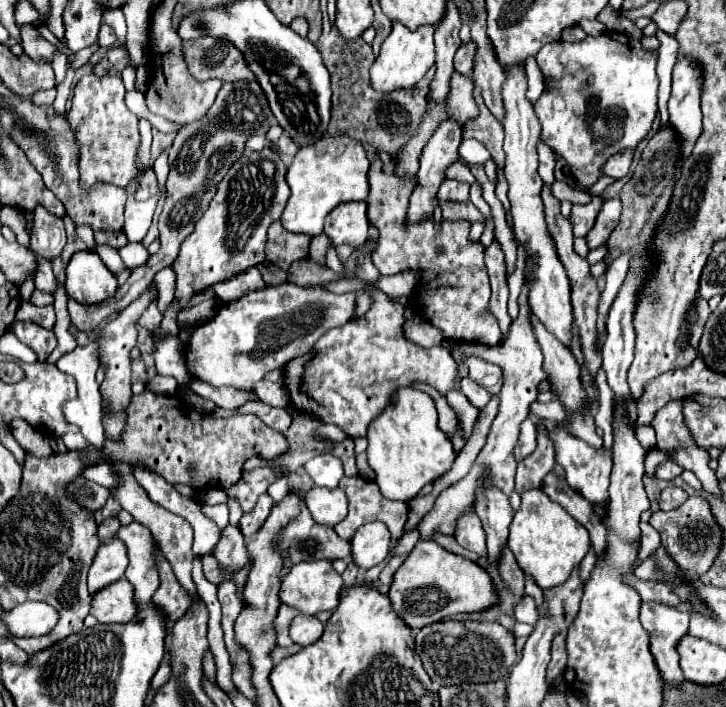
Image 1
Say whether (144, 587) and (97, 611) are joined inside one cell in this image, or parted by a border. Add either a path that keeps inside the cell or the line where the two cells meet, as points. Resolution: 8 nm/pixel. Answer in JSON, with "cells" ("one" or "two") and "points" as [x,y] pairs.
{"cells":"two","points":[[124,578],[127,578],[127,581],[129,581],[129,583],[131,583],[131,585],[134,587],[134,602],[139,607]]}

